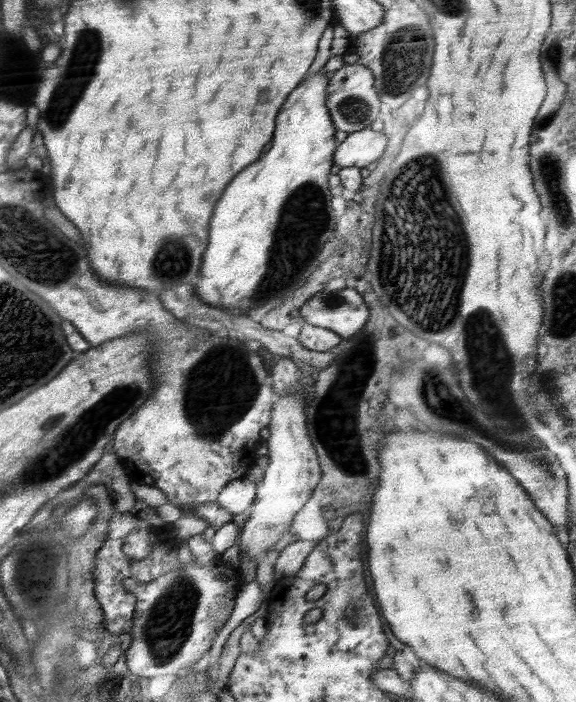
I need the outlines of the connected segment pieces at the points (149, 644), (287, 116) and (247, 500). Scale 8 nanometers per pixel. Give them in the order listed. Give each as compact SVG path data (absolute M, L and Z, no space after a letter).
M201 536L190 537L186 542L192 552L193 561L184 566L184 570L182 568L170 570L168 574L162 574L147 584L141 584L132 577L122 579L123 588L134 594L137 600L131 627L132 642L125 650L126 664L132 674L154 678L154 676L181 673L193 664L203 663L214 637L224 627L224 622L228 620L234 609L234 600L238 592L237 582L231 581L231 575L223 569L222 560L218 565L216 560L218 553L212 548L211 542L204 540Z
M322 68L290 92L282 106L282 114L276 116L276 130L270 145L256 162L236 174L216 202L208 230L208 246L198 271L200 281L194 286L196 296L204 304L246 314L271 299L289 299L294 290L301 287L314 272L316 266L311 263L319 257L318 252L323 251L322 246L332 236L337 222L330 207L333 195L328 186L334 151L338 147L338 142L334 140L336 128L325 106L330 76Z
M245 477L232 480L222 488L215 503L232 516L242 515L254 502L256 490L257 485Z

